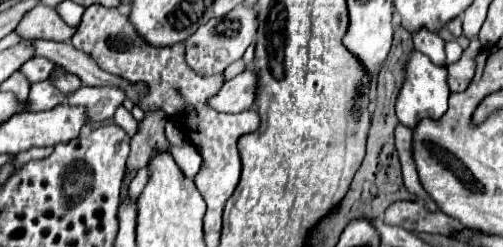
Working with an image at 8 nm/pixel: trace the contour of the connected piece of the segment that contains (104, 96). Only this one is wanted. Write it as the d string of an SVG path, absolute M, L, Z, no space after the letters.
M82 86L78 88L68 104L84 106L88 110L90 122L108 120L114 116L116 108L126 100L126 92L116 86Z

